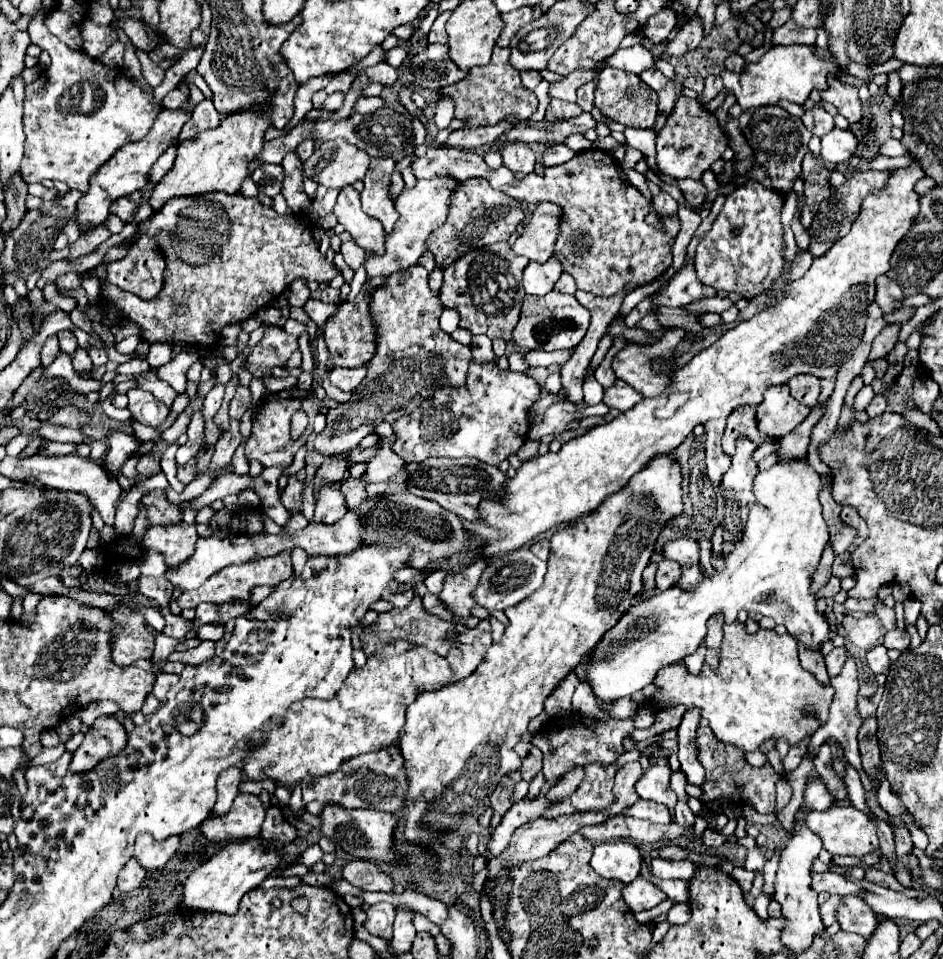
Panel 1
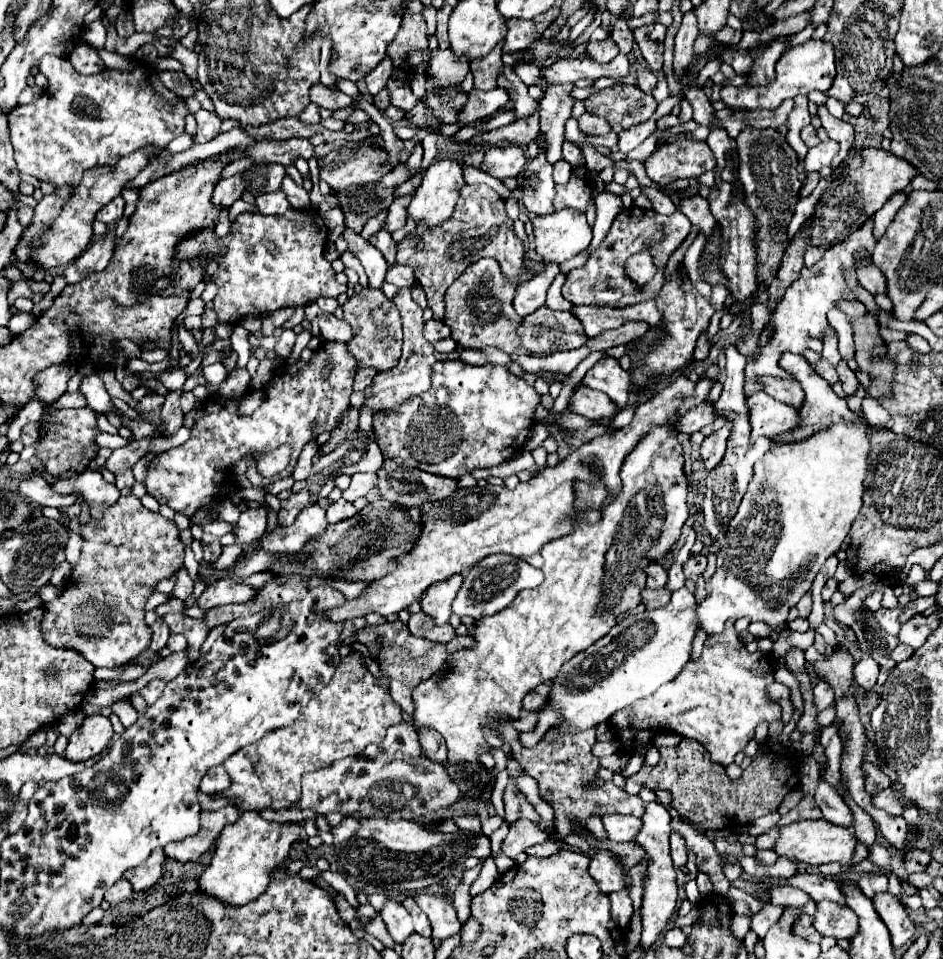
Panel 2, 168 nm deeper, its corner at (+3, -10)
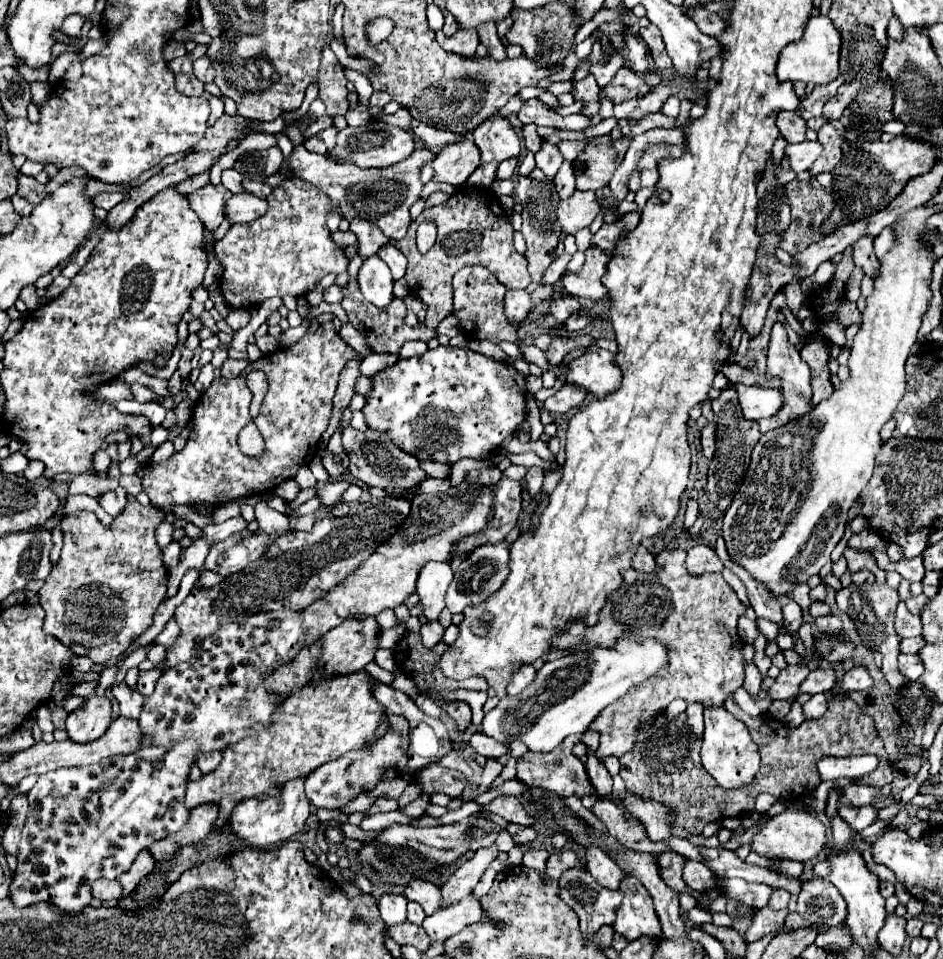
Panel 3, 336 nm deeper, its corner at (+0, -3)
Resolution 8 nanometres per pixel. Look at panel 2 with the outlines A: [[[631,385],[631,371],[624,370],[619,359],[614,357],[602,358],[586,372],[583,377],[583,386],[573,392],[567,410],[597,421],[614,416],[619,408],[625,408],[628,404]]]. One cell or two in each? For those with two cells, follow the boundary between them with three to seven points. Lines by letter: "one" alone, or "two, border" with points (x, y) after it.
A: two, border (583, 385), (605, 393), (619, 407)

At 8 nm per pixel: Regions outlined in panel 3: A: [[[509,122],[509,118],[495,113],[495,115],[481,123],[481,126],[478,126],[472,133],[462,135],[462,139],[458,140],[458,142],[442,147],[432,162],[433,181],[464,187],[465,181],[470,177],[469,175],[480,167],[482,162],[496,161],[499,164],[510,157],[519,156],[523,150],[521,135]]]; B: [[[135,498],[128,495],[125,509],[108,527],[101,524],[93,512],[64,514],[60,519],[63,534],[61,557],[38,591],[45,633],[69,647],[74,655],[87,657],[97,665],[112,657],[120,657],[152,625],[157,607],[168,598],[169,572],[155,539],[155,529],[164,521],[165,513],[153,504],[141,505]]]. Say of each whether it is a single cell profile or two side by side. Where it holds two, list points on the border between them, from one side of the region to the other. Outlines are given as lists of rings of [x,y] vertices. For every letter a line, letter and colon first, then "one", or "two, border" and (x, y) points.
A: two, border (471, 133), (472, 140), (480, 153), (482, 161)
B: one

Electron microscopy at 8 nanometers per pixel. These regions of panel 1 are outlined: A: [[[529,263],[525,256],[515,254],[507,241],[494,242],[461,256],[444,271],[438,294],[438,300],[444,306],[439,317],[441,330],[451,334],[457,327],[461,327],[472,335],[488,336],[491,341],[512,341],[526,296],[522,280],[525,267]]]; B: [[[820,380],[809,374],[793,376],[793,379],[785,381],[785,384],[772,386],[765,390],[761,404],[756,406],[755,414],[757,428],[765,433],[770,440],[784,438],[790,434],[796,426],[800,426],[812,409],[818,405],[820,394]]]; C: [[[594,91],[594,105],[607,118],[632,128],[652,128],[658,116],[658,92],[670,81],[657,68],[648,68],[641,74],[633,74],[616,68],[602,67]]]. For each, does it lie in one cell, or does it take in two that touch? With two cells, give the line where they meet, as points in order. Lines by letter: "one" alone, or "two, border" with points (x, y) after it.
A: two, border (444, 308), (451, 308), (458, 315), (459, 326)
B: two, border (784, 384), (794, 397), (812, 408)
C: two, border (638, 76), (648, 85), (657, 93)

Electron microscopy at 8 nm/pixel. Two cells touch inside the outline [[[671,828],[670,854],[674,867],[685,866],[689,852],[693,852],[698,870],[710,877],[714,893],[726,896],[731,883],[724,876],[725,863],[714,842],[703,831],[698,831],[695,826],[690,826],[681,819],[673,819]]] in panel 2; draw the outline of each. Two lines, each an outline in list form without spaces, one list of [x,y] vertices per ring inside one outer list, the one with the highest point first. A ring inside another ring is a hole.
[[[673,819],[671,828],[684,837],[687,851],[695,854],[698,870],[710,877],[714,893],[726,896],[731,883],[724,876],[725,863],[722,862],[714,842],[703,831],[698,831],[695,826],[690,826],[681,819]]]
[[[673,831],[670,835],[670,854],[674,863],[674,867],[682,867],[686,865],[687,851],[686,841],[679,832]]]

